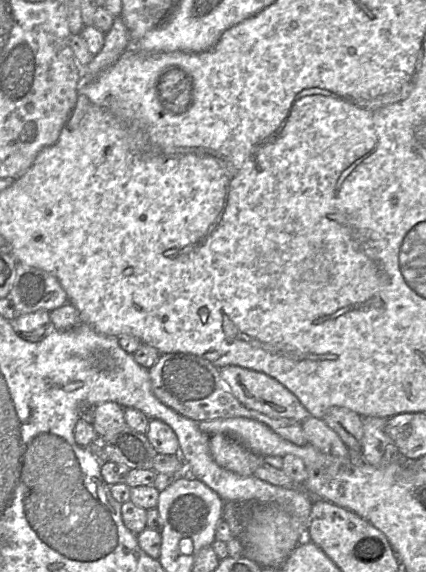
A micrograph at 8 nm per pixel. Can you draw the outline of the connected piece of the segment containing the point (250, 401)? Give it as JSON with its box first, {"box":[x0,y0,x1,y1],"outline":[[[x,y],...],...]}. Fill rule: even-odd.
{"box":[220,365,310,423],"outline":[[[235,365],[225,366],[220,370],[229,390],[247,409],[255,410],[271,418],[288,418],[300,423],[310,416],[298,398],[269,375]]]}

